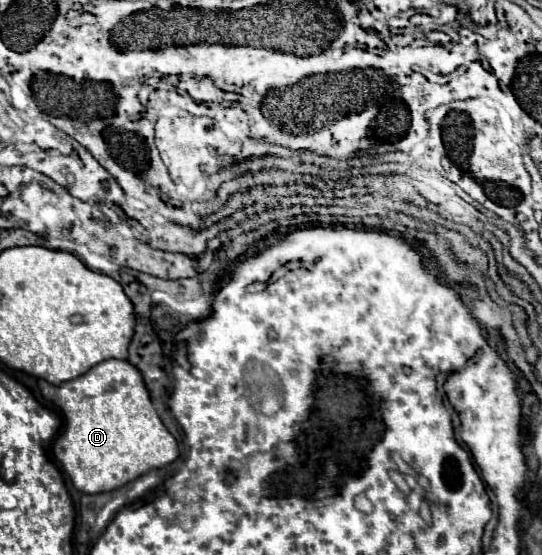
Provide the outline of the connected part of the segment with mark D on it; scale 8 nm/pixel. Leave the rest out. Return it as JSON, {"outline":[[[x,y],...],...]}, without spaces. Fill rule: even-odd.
{"outline":[[[115,358],[105,360],[93,366],[87,374],[63,382],[59,386],[51,386],[43,382],[43,396],[51,400],[55,406],[59,406],[65,416],[67,426],[65,432],[55,440],[53,452],[79,492],[99,494],[99,492],[117,490],[127,482],[139,478],[141,474],[171,464],[179,456],[177,442],[159,420],[141,372],[127,360],[115,360]]]}

